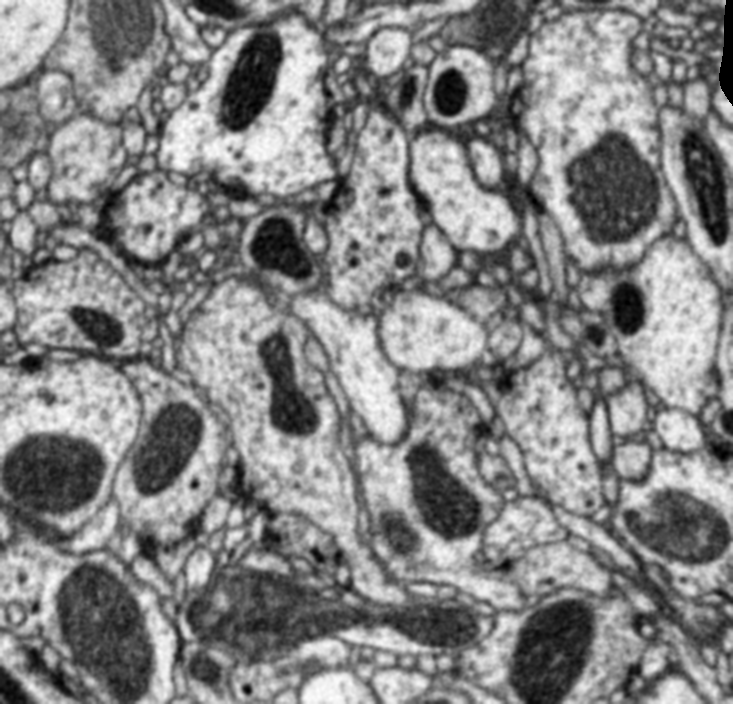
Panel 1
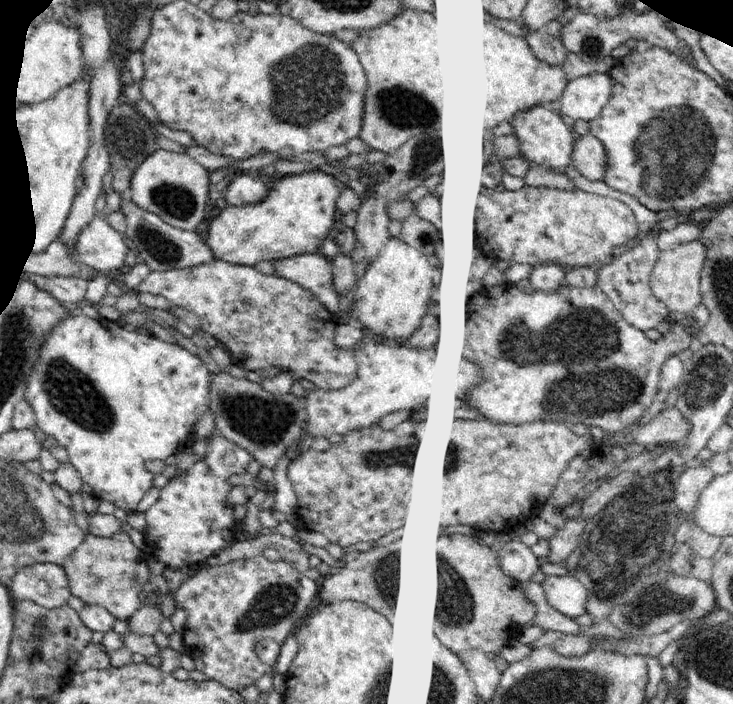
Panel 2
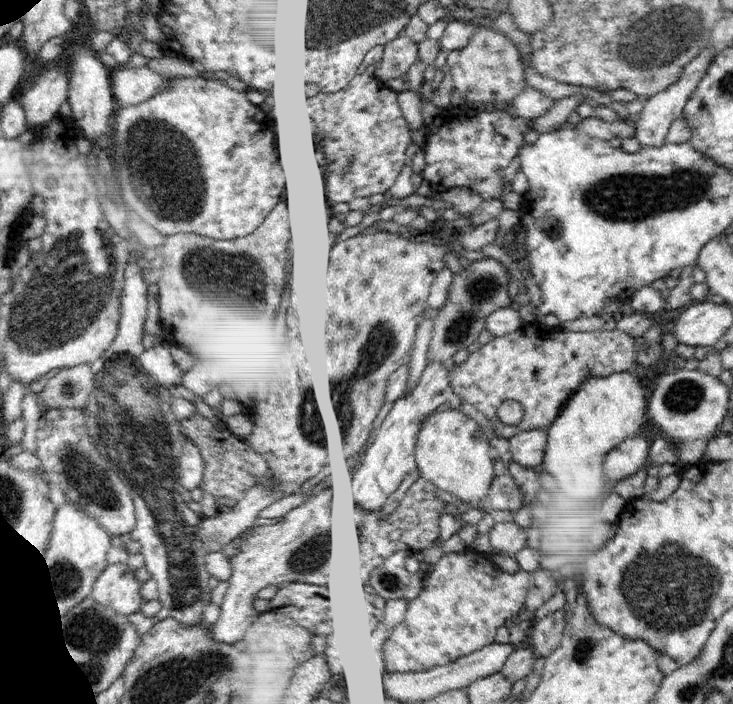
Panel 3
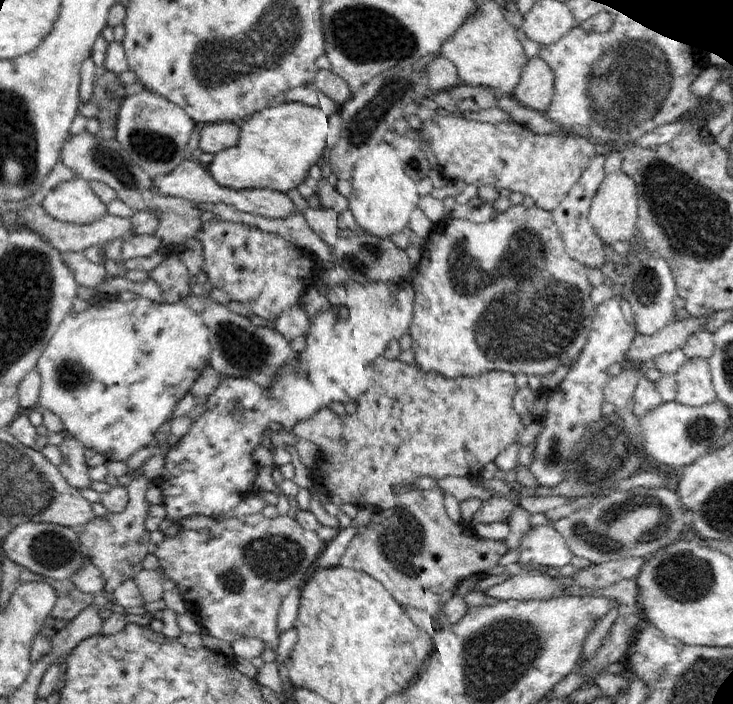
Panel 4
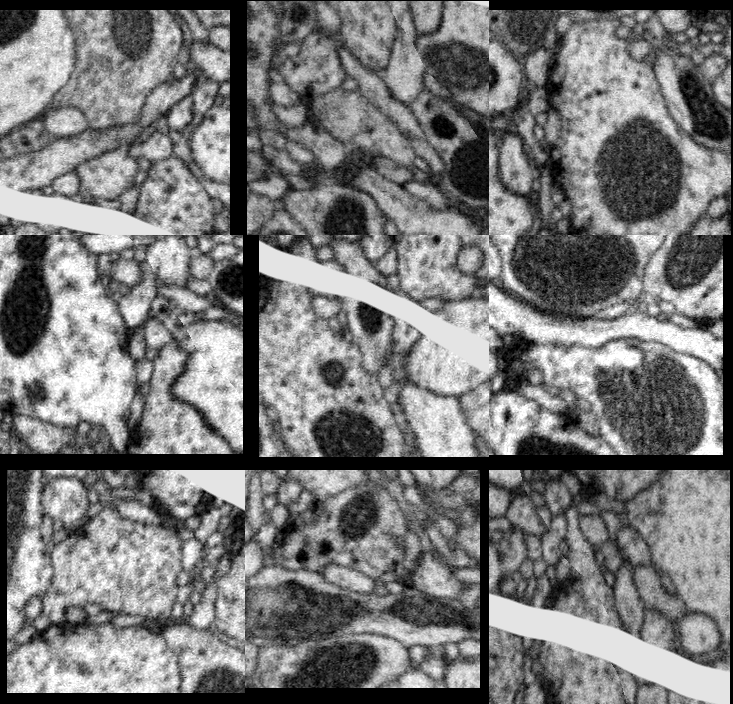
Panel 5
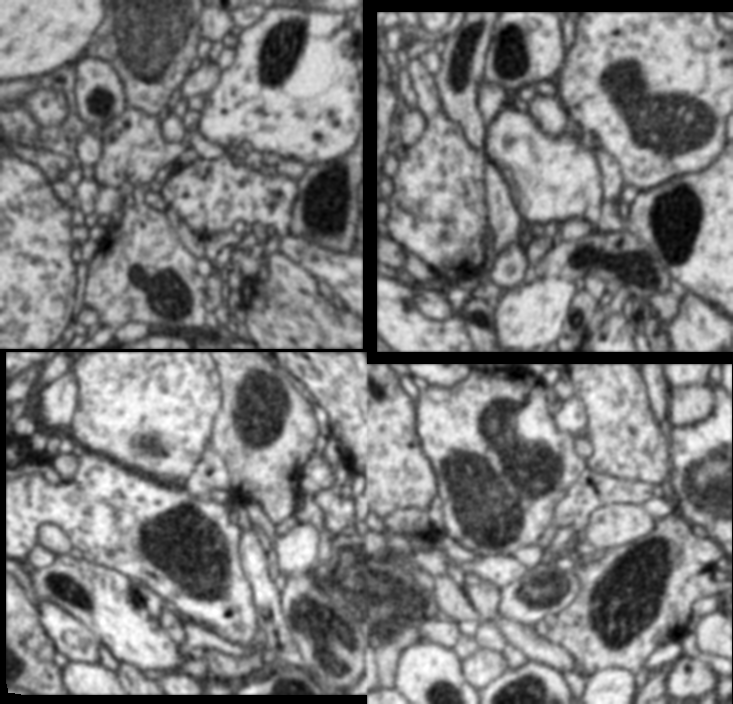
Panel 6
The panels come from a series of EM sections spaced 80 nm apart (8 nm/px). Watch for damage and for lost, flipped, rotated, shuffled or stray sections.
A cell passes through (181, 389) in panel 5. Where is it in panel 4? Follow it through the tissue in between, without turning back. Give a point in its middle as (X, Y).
(276, 149)

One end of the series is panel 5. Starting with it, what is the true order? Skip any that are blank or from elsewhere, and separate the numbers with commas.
5, 3, 1, 2, 6, 4

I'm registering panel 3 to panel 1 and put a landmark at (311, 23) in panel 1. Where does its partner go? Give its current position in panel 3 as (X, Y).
(724, 230)

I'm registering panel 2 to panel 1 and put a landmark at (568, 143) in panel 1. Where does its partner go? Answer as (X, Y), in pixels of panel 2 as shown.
(262, 112)

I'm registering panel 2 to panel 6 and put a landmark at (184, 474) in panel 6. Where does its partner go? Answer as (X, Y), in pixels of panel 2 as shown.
(471, 683)

